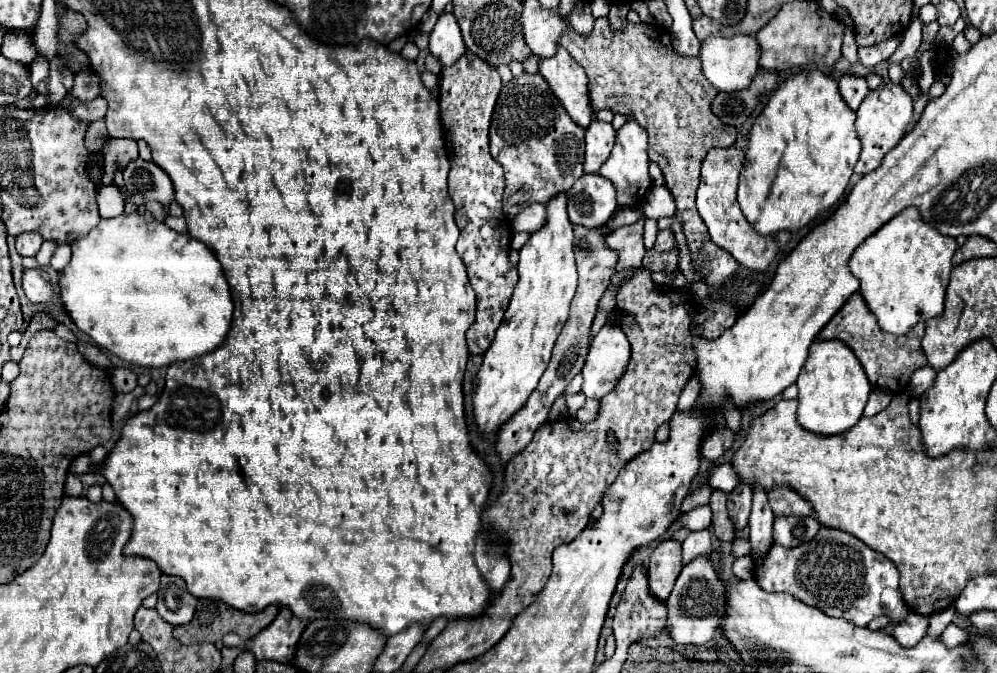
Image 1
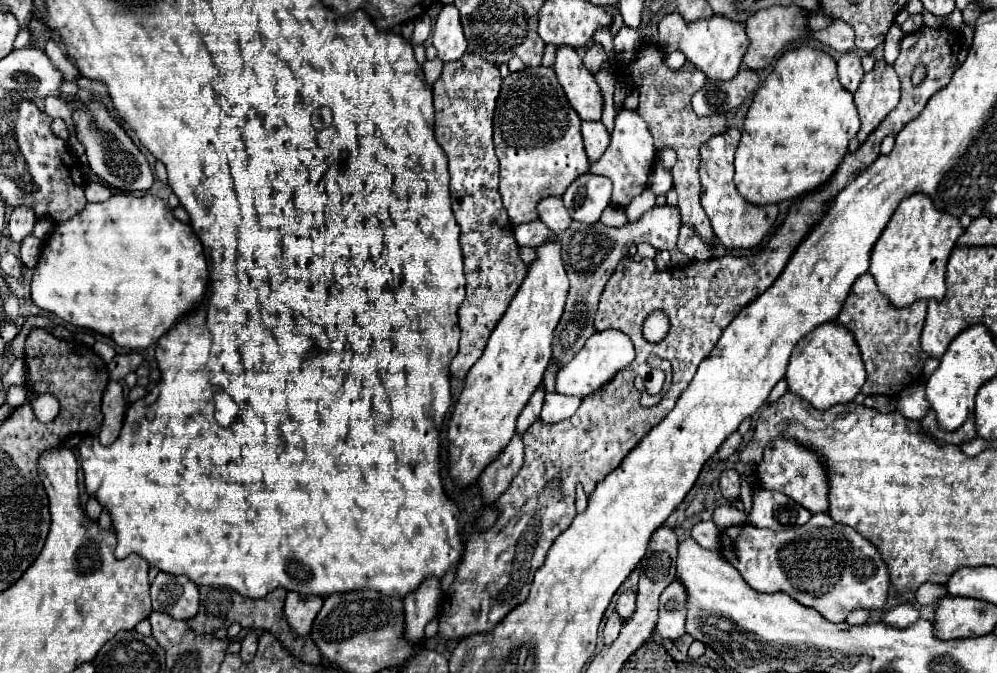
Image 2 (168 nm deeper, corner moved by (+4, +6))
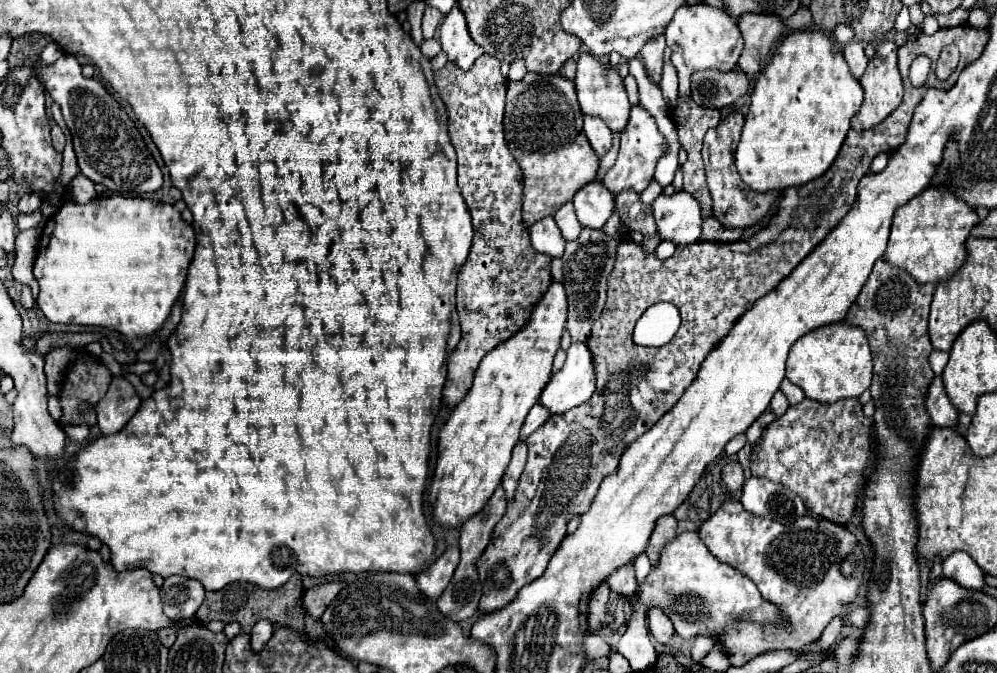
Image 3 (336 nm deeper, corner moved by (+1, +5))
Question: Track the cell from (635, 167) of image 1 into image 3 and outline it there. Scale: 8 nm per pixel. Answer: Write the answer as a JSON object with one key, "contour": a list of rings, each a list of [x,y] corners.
{"contour":[[[640,105],[632,107],[628,125],[620,133],[620,153],[618,153],[618,159],[608,169],[608,173],[604,177],[604,185],[612,191],[612,195],[620,195],[622,191],[630,191],[630,189],[636,191],[636,193],[642,193],[648,187],[648,183],[652,181],[656,161],[660,159],[662,153],[664,153],[664,139],[658,133],[658,127],[656,127],[652,115],[646,109],[642,109]]]}

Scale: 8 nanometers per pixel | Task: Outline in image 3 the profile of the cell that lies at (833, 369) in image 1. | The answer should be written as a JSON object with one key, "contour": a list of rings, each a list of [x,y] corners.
{"contour":[[[834,323],[806,333],[790,349],[786,377],[814,401],[834,403],[860,397],[872,381],[872,357],[864,331],[848,323]]]}

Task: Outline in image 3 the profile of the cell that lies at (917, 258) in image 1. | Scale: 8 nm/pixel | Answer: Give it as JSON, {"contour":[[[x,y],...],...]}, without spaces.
{"contour":[[[928,187],[896,209],[884,259],[892,267],[904,269],[920,285],[948,281],[964,263],[964,241],[976,223],[978,215],[974,209],[950,195],[946,189]]]}

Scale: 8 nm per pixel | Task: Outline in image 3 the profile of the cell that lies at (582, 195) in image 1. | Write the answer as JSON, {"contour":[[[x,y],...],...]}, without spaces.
{"contour":[[[600,181],[584,185],[572,203],[580,225],[590,229],[602,229],[614,211],[614,195]]]}

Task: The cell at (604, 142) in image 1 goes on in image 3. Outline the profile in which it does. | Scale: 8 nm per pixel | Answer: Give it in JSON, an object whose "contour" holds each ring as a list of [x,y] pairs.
{"contour":[[[584,117],[584,133],[598,157],[604,157],[612,147],[612,133],[598,117]]]}

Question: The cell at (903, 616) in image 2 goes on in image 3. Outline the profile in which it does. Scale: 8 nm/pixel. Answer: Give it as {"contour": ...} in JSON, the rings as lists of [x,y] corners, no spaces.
{"contour":[[[854,607],[848,615],[846,615],[846,621],[854,627],[860,627],[860,629],[866,629],[868,627],[868,621],[870,621],[870,611],[866,607]]]}

